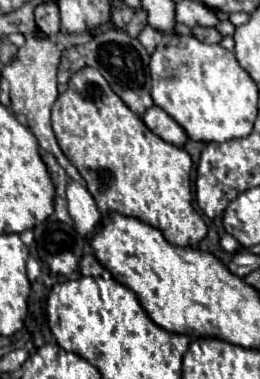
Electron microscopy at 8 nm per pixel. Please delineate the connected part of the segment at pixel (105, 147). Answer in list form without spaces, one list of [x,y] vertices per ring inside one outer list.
[[[84,66],[78,72],[74,72],[68,82],[68,90],[62,92],[54,102],[54,134],[62,152],[86,180],[88,192],[94,196],[102,214],[116,212],[122,216],[138,218],[158,228],[164,234],[164,238],[174,246],[192,246],[206,236],[208,228],[202,216],[192,206],[190,154],[184,148],[168,144],[156,134],[152,134],[142,122],[142,118],[134,114],[120,100],[120,96],[112,92],[106,78],[96,68]]]

